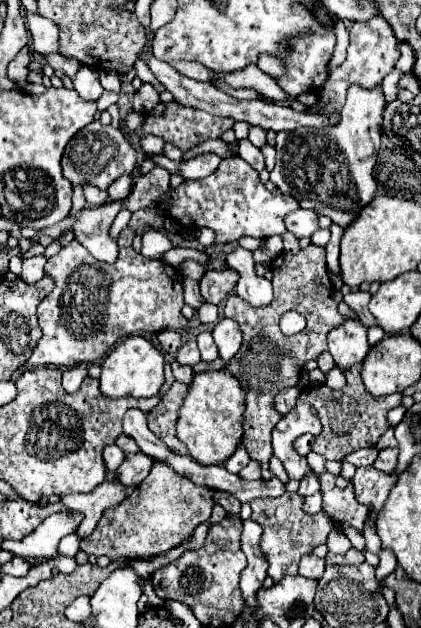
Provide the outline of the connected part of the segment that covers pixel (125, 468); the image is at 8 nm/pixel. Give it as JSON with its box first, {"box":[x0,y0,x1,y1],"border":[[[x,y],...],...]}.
{"box":[116,452,154,486],"border":[[[144,452],[126,454],[126,460],[116,470],[116,476],[118,476],[120,484],[124,484],[124,486],[136,486],[136,484],[140,484],[150,474],[152,466],[154,466],[154,458],[148,456],[148,454],[144,454]]]}

